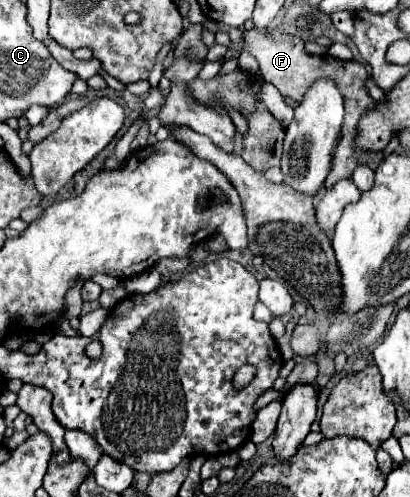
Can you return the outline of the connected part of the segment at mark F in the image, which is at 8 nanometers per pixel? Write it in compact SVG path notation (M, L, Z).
M245 30L243 32L245 36L245 50L249 50L259 66L261 66L261 76L271 82L273 86L279 88L279 92L283 96L289 96L293 98L297 104L303 100L305 92L311 88L311 84L319 78L327 78L327 80L333 80L339 88L339 92L343 94L345 98L345 126L343 126L343 136L341 136L341 142L339 142L339 148L337 148L337 158L333 160L333 168L327 176L327 182L325 186L333 186L333 182L341 180L341 178L347 178L351 176L353 168L357 164L367 164L369 168L377 168L383 160L383 152L371 152L371 150L357 150L355 148L355 138L357 138L357 124L359 120L377 106L377 102L369 96L369 90L365 88L365 82L369 78L365 66L357 60L339 60L339 58L333 58L329 54L323 54L323 56L311 56L305 52L305 42L299 38L299 36L291 36L291 34L277 34L277 36L271 36L271 34L261 34L261 32L255 32L253 30Z

